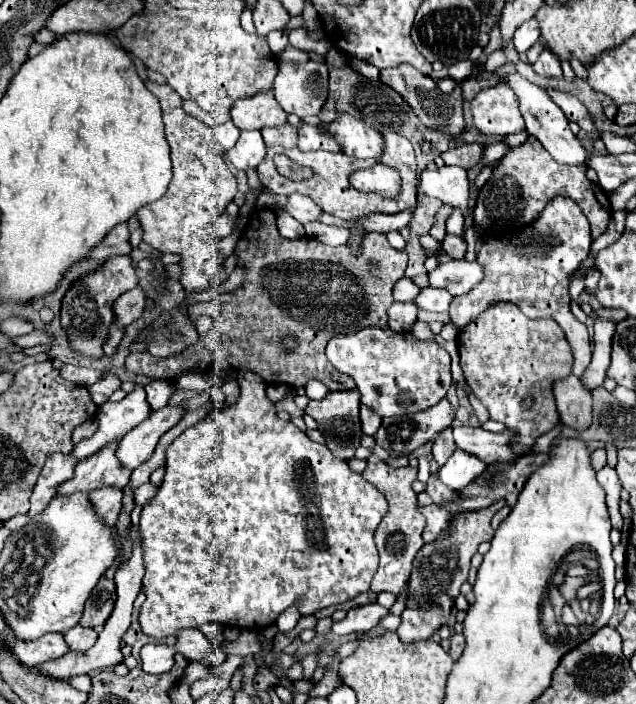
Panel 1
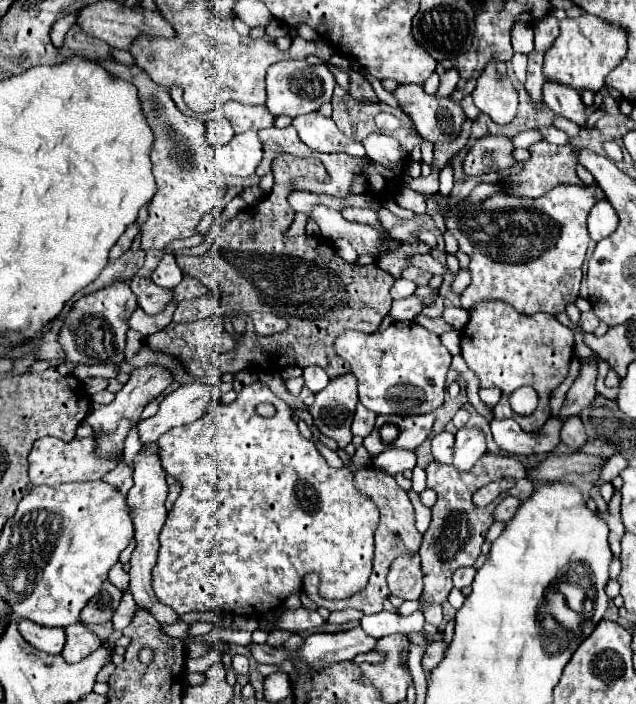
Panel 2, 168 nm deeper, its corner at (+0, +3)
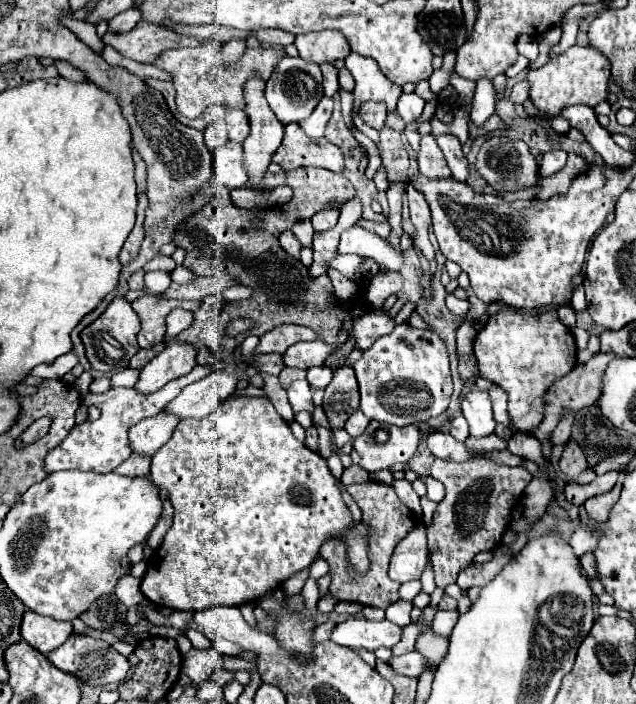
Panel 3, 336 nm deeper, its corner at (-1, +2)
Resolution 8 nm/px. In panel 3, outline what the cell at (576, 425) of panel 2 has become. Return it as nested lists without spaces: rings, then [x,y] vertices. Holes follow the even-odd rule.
[[[569,442],[563,450],[563,456],[559,460],[559,470],[563,474],[563,478],[567,482],[577,482],[579,474],[583,470],[587,470],[587,460],[585,460],[585,454],[583,454],[583,448],[579,448],[579,444],[575,442]]]

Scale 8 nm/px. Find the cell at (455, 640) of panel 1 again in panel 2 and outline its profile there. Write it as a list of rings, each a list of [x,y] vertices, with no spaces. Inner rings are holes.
[[[432,641],[422,657],[422,667],[424,669],[434,669],[442,659],[444,659],[444,653],[448,649],[448,643],[446,641]]]

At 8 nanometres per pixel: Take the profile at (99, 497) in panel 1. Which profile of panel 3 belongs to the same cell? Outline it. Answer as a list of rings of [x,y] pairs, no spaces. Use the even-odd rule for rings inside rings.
[[[133,454],[121,466],[117,466],[115,472],[123,474],[123,476],[147,476],[149,474],[149,462],[151,462],[151,456],[135,456]]]

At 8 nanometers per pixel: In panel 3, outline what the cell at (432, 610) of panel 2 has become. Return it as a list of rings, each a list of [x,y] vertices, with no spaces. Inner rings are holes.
[[[431,560],[427,562],[427,568],[421,576],[421,582],[423,582],[423,592],[433,592],[435,590],[435,576],[433,576],[433,566],[431,566]]]

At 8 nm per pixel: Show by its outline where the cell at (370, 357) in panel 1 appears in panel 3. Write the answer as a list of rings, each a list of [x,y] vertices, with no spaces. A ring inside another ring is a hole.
[[[409,324],[395,326],[391,334],[381,336],[353,364],[361,390],[361,410],[369,420],[395,426],[419,424],[441,416],[451,400],[453,382],[445,344],[431,330],[419,330]]]

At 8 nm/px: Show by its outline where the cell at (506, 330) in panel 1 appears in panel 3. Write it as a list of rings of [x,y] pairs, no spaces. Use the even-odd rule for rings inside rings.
[[[499,310],[475,336],[473,352],[483,378],[501,386],[509,396],[511,426],[531,432],[543,420],[543,394],[547,388],[577,364],[577,346],[571,330],[563,326],[555,310],[541,316],[525,316],[513,310]]]

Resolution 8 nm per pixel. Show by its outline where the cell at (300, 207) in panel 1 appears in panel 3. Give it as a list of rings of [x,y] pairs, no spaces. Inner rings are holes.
[[[351,226],[341,234],[337,254],[361,254],[373,258],[379,266],[385,266],[393,272],[397,272],[403,264],[401,252],[395,252],[393,246],[379,238],[377,234],[371,234],[359,226]]]

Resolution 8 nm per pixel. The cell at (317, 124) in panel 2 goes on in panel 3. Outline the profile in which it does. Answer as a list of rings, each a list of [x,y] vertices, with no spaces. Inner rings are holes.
[[[323,96],[323,100],[317,104],[315,112],[307,120],[301,120],[299,126],[307,132],[307,136],[323,138],[323,130],[325,130],[329,118],[331,118],[331,112],[333,112],[333,100]]]

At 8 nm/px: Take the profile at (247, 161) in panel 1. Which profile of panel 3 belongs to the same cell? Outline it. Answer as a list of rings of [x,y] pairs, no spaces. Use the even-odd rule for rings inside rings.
[[[227,142],[225,146],[213,152],[213,170],[219,184],[227,188],[241,188],[247,182],[247,174],[243,168],[243,146],[235,142]]]

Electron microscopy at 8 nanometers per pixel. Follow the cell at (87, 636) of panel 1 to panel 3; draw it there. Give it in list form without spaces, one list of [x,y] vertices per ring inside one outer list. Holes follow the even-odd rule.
[[[71,636],[65,644],[55,648],[47,658],[61,672],[79,676],[79,682],[85,686],[105,686],[105,684],[113,684],[113,682],[123,682],[131,668],[129,660],[125,656],[121,656],[111,644],[91,638],[91,636]]]

